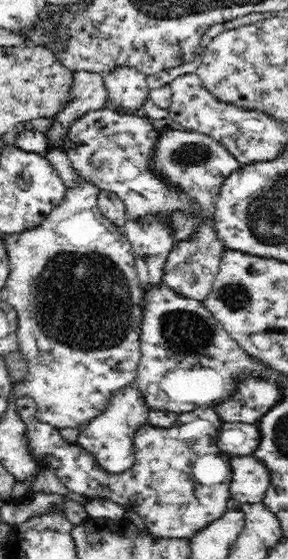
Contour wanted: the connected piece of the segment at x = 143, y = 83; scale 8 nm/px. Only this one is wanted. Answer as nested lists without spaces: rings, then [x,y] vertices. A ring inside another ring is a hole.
[[[120,67],[103,77],[108,100],[130,114],[142,114],[148,102],[150,87],[147,76],[134,68]]]

